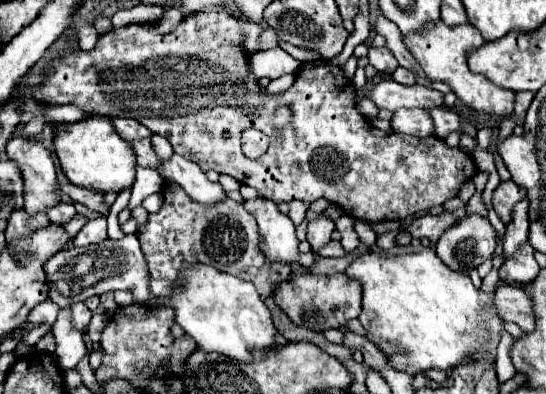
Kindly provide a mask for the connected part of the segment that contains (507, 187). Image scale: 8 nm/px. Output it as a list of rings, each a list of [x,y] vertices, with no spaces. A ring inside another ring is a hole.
[[[513,180],[503,181],[501,187],[497,187],[493,191],[493,209],[497,211],[497,215],[501,217],[501,221],[507,225],[511,221],[511,213],[517,201],[521,201],[525,197],[525,191],[515,185]]]

